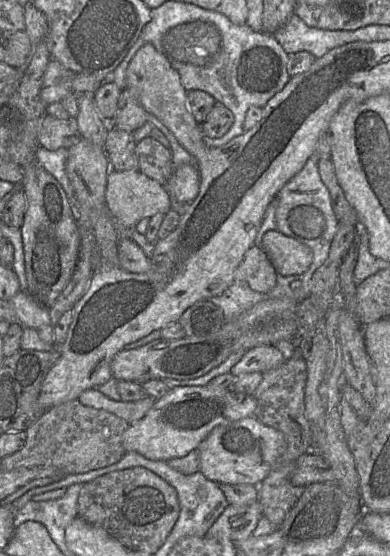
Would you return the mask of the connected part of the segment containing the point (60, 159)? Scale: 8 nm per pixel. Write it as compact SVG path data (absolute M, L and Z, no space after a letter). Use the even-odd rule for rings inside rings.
M39 145L36 151L36 161L60 183L68 197L73 215L73 207L78 209L78 201L75 199L71 182L66 173L67 157L68 149L66 148L51 151Z

